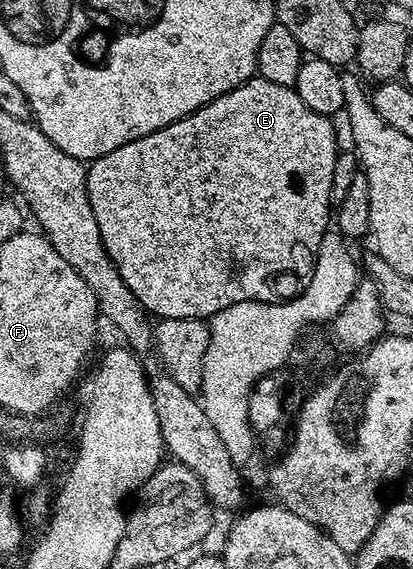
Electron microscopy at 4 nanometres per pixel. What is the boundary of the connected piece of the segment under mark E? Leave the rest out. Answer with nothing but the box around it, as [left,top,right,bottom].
[87,78,338,321]

